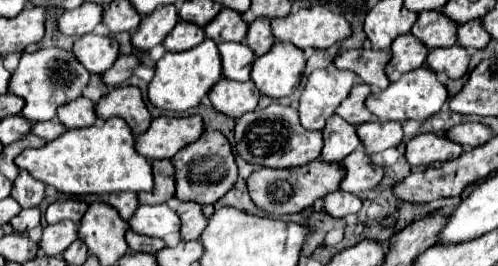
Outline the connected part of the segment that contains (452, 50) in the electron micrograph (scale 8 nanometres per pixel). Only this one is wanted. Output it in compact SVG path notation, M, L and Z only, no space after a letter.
M452 45L448 49L438 47L428 51L424 65L434 73L444 73L450 79L460 79L468 71L468 61L470 61L468 51Z

